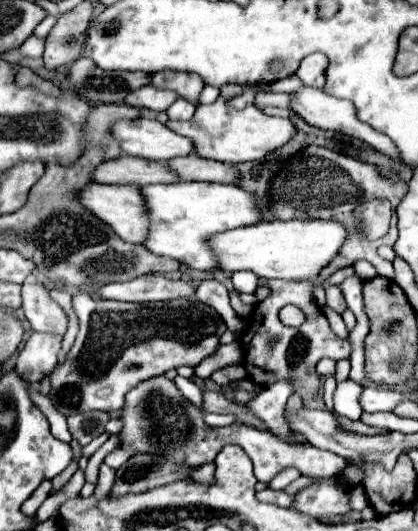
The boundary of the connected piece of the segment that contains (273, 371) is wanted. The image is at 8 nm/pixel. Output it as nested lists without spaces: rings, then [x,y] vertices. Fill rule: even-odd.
[[[262,280],[258,284],[266,284],[272,290],[272,296],[266,298],[262,304],[258,304],[252,312],[252,328],[250,336],[242,336],[240,344],[244,348],[244,366],[256,370],[260,376],[250,376],[256,384],[272,384],[280,378],[292,378],[296,382],[294,392],[302,398],[312,398],[320,386],[320,378],[314,372],[314,366],[320,358],[350,358],[352,344],[350,338],[338,338],[326,320],[326,316],[318,310],[314,302],[314,286],[316,282],[284,282],[284,280]],[[294,304],[304,310],[308,320],[300,328],[284,326],[278,320],[278,312],[282,306]]]

